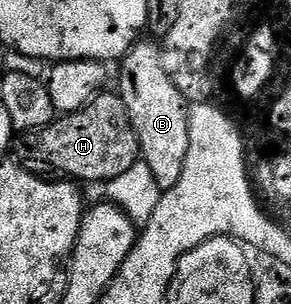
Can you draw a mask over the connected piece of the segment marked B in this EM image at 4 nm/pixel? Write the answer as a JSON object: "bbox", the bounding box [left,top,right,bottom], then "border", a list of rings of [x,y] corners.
{"bbox":[118,42,190,192],"border":[[[137,42],[130,48],[119,64],[118,94],[130,113],[134,133],[138,133],[142,162],[150,167],[160,190],[165,192],[178,185],[178,177],[182,177],[182,168],[186,165],[186,153],[190,153],[189,108],[162,65],[161,48],[144,42]]]}

